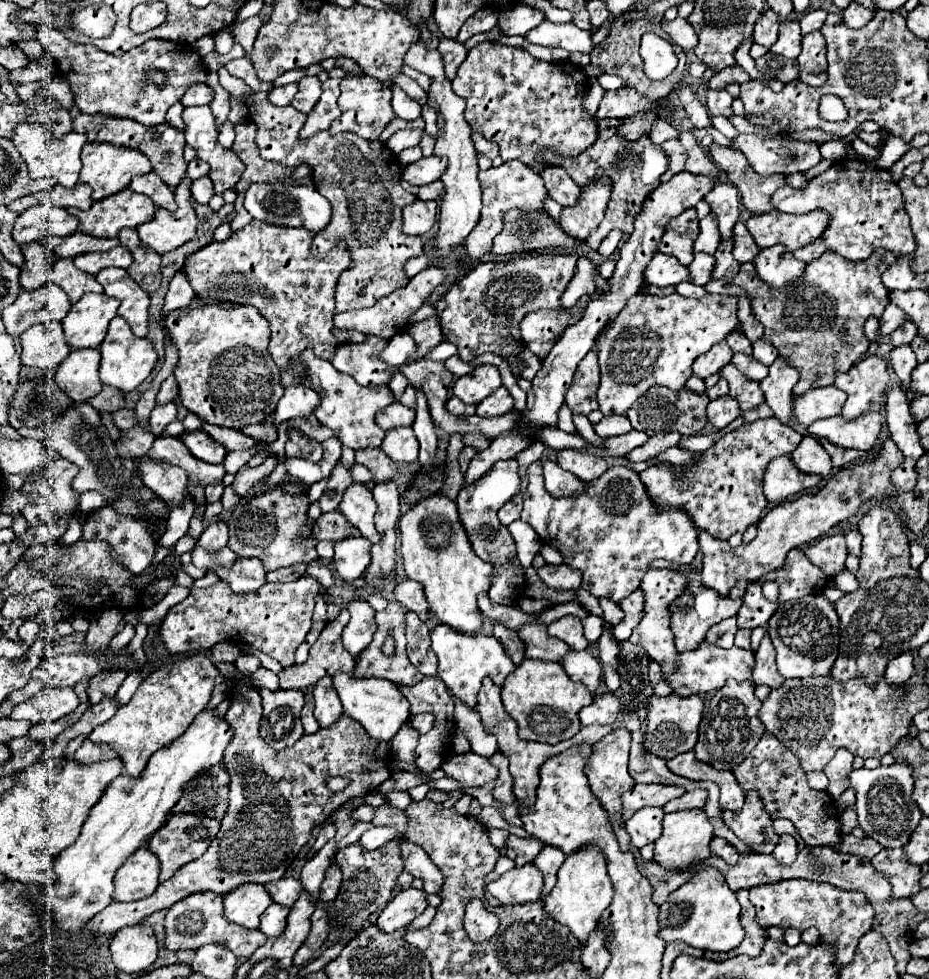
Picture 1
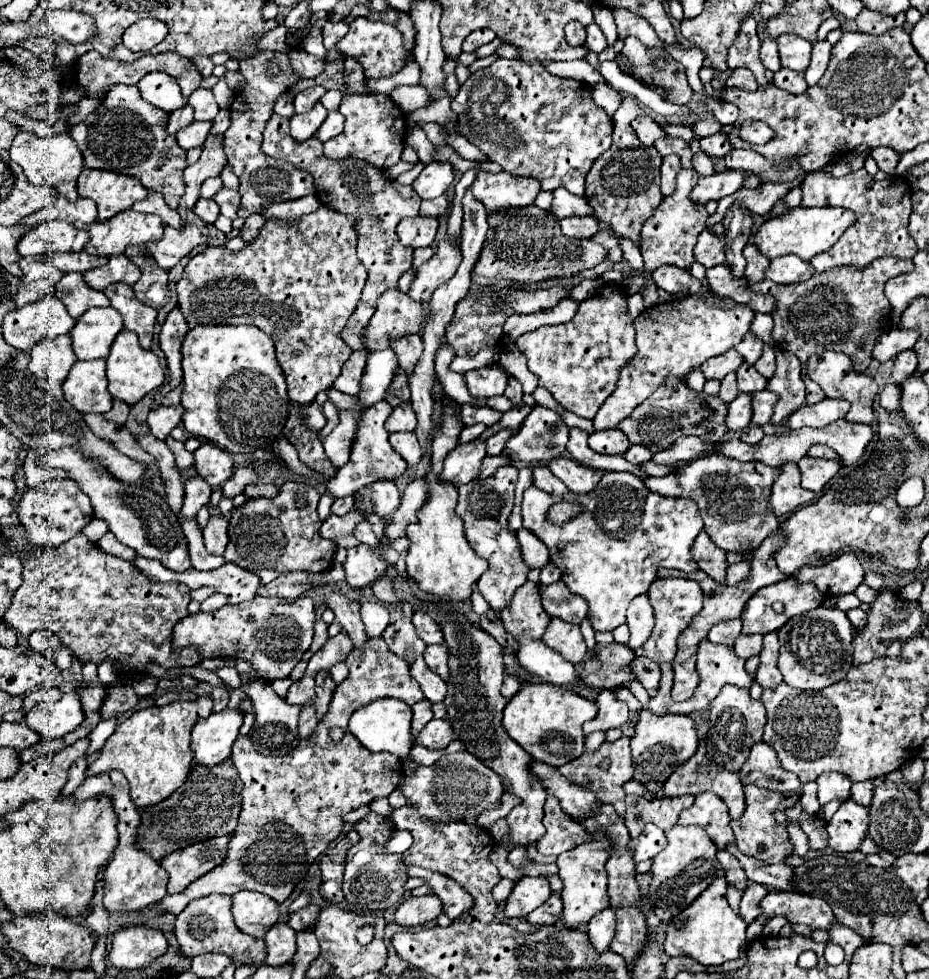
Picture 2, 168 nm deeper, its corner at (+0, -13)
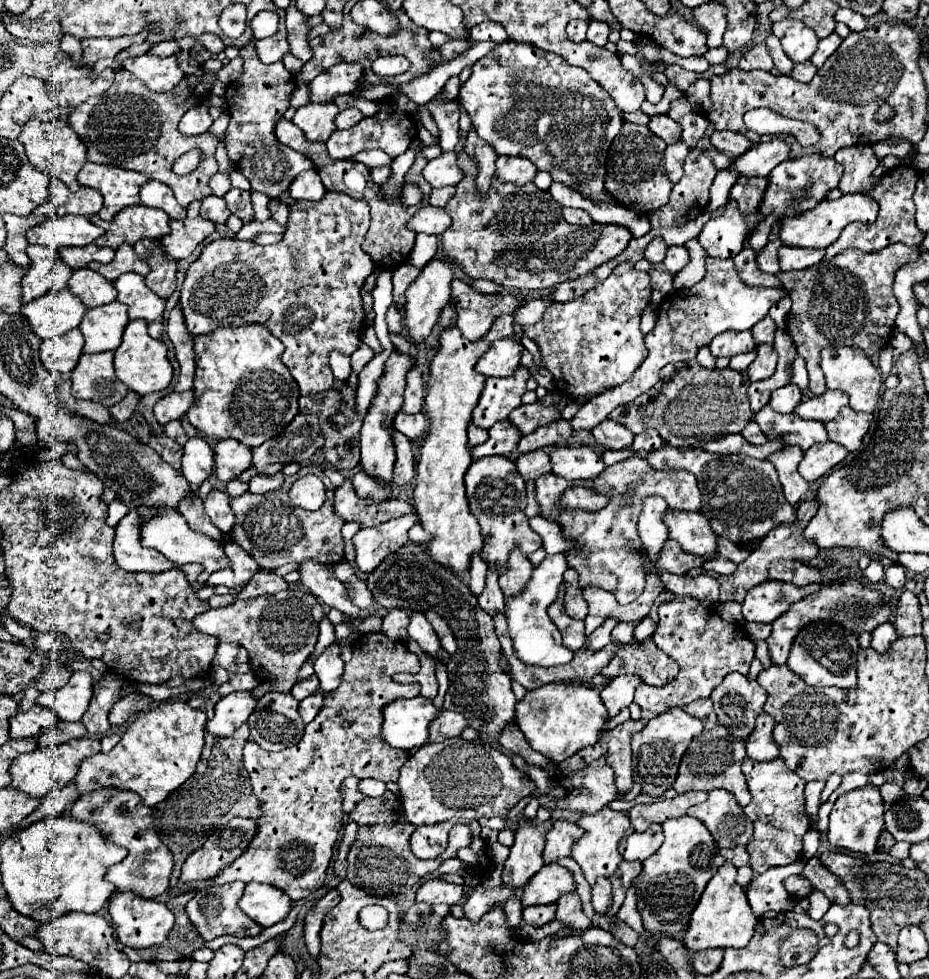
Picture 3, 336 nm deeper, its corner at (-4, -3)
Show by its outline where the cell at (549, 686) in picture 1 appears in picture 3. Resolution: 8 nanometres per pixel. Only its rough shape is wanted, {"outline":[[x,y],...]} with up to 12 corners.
{"outline":[[582,683],[516,703],[518,729],[556,765],[598,743],[608,711]]}

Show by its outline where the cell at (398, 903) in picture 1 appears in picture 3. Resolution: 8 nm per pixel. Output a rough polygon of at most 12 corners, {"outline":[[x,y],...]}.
{"outline":[[428,879],[420,885],[416,901],[428,905],[454,905],[464,887],[444,879]]}

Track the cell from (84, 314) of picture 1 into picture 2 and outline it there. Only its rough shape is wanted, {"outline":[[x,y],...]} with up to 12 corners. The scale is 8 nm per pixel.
{"outline":[[88,309],[70,331],[78,359],[106,359],[122,317]]}

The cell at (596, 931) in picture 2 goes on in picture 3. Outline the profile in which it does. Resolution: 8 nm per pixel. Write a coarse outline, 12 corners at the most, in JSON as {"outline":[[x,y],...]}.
{"outline":[[610,879],[592,885],[592,905],[606,913],[612,901]]}

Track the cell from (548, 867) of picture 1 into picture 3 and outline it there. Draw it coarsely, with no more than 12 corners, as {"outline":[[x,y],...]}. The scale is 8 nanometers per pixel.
{"outline":[[556,905],[526,907],[522,919],[542,927],[554,919]]}

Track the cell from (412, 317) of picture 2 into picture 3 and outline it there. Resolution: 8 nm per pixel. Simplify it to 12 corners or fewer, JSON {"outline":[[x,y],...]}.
{"outline":[[402,263],[394,267],[394,301],[404,303],[404,293],[420,269]]}

